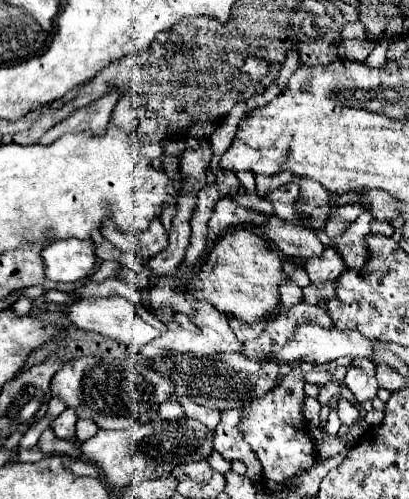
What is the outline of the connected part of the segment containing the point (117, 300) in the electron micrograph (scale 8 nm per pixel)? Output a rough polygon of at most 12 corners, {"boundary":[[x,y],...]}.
{"boundary":[[123,296],[83,298],[69,322],[125,346],[159,336]]}

